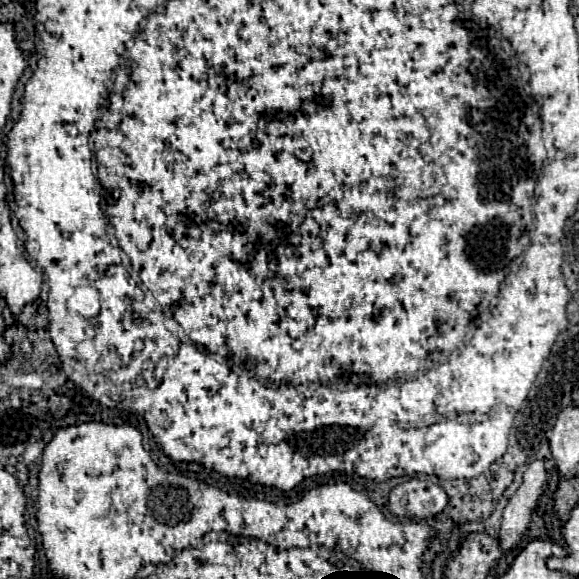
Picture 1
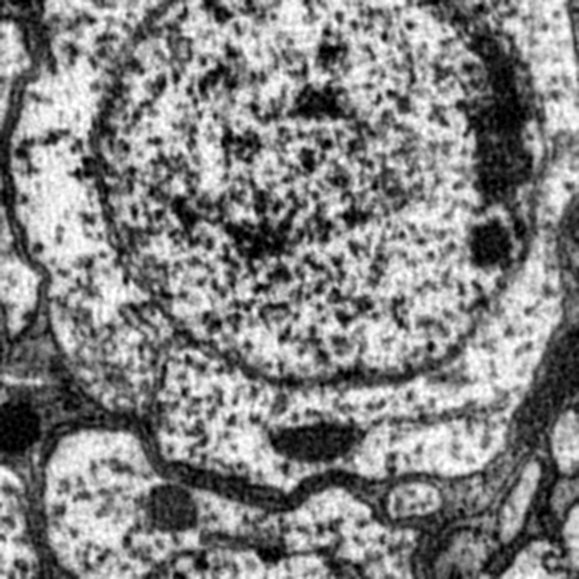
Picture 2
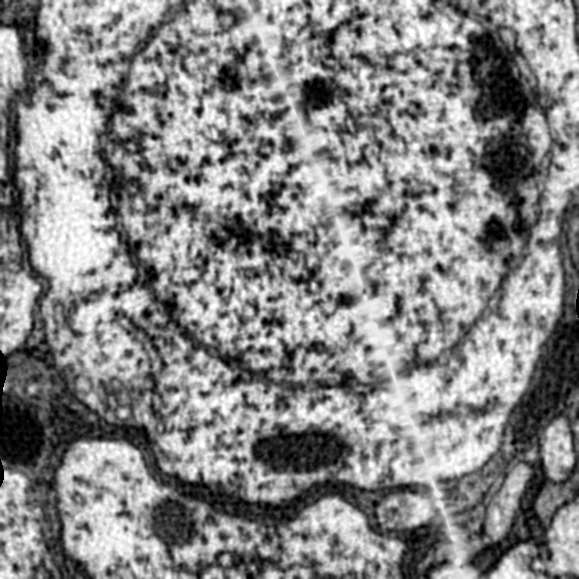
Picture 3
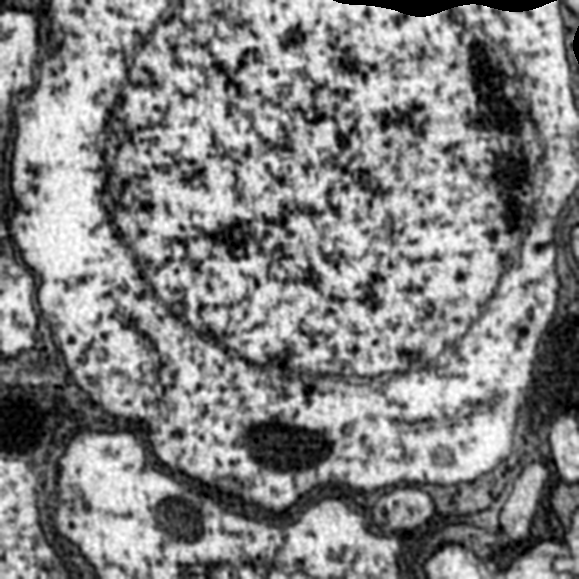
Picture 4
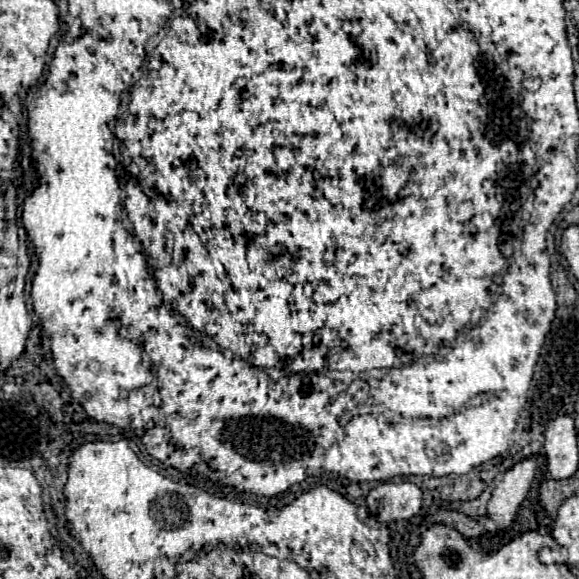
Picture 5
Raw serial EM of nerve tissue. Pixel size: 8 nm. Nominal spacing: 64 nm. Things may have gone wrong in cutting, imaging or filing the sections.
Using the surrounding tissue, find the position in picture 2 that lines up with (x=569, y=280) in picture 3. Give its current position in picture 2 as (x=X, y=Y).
(x=566, y=284)

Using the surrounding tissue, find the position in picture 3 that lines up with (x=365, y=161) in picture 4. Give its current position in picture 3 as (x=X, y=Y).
(x=363, y=150)

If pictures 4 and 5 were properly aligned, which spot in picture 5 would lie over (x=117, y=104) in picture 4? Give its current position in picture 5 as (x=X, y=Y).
(x=127, y=92)

